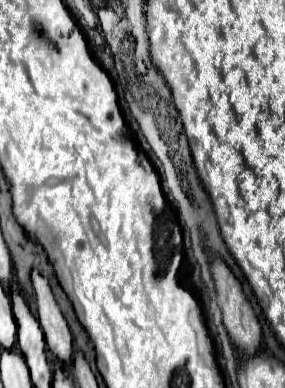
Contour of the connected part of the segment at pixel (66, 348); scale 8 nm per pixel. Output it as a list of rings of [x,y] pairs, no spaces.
[[[38,271],[32,273],[32,285],[38,305],[38,321],[44,331],[46,345],[58,361],[68,363],[72,357],[72,333],[68,329],[68,323],[60,313],[60,307],[50,291],[48,281]]]

